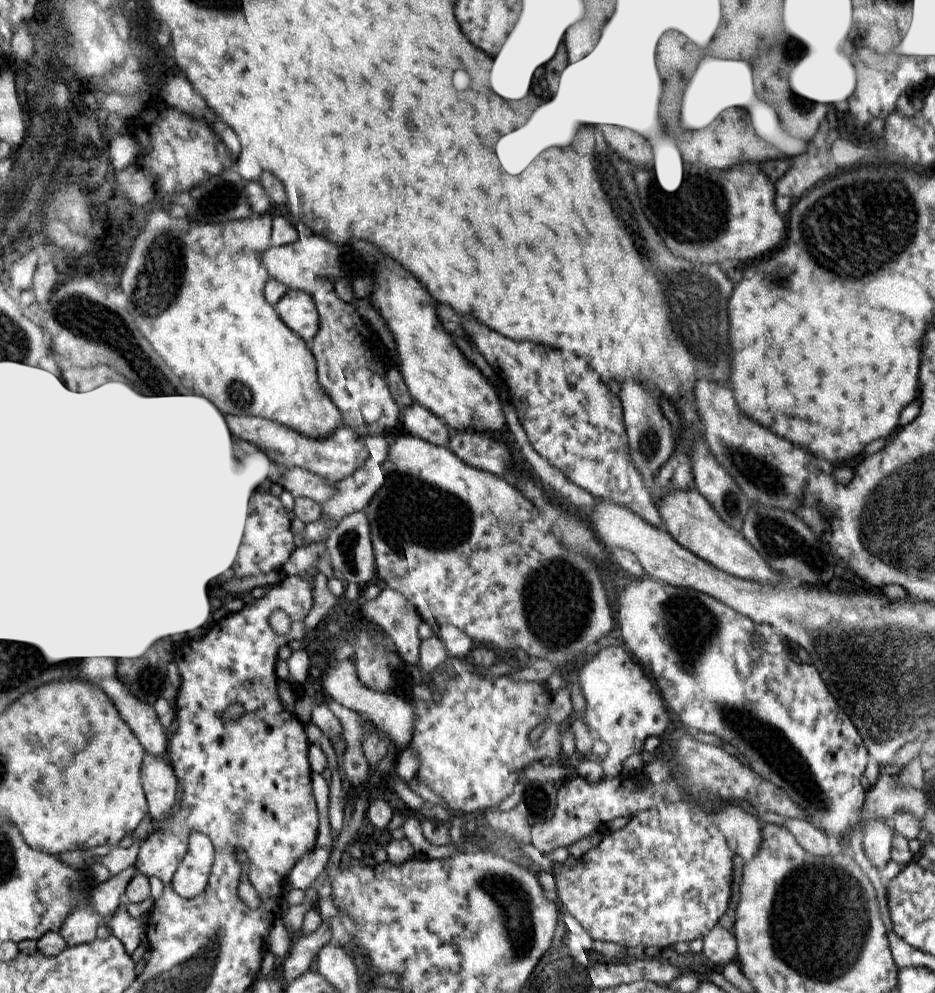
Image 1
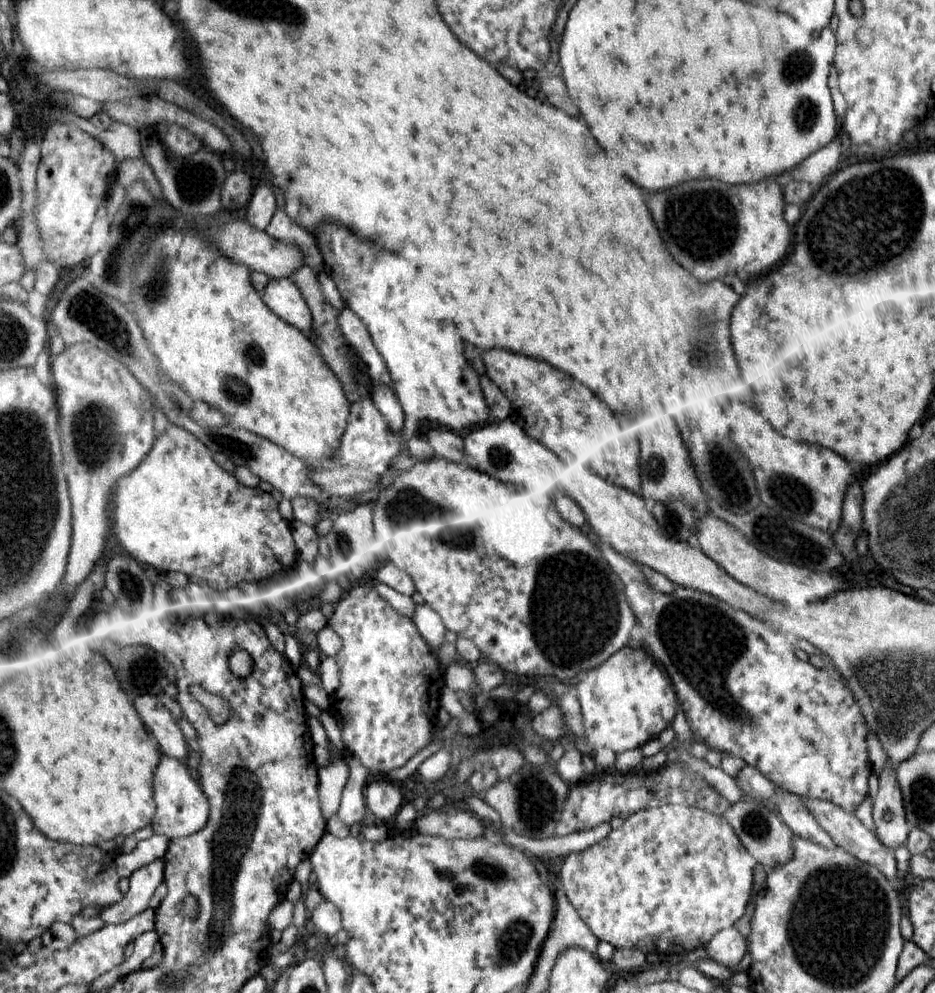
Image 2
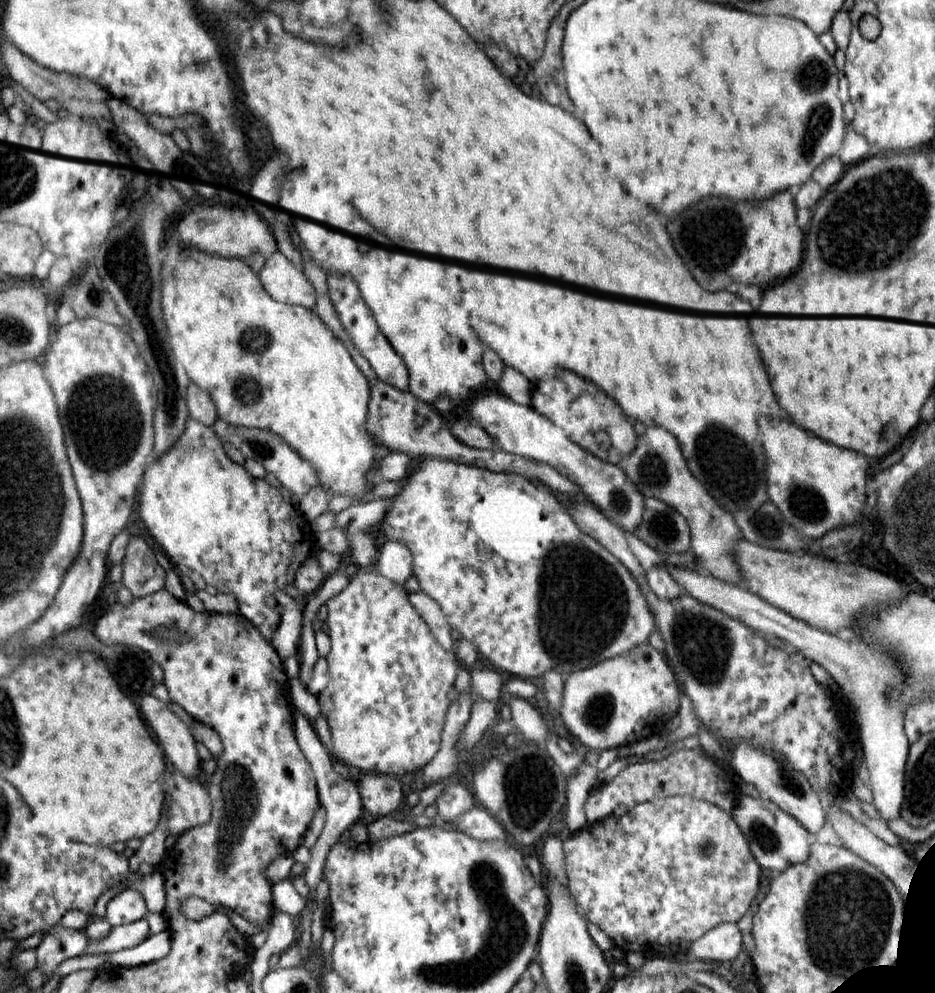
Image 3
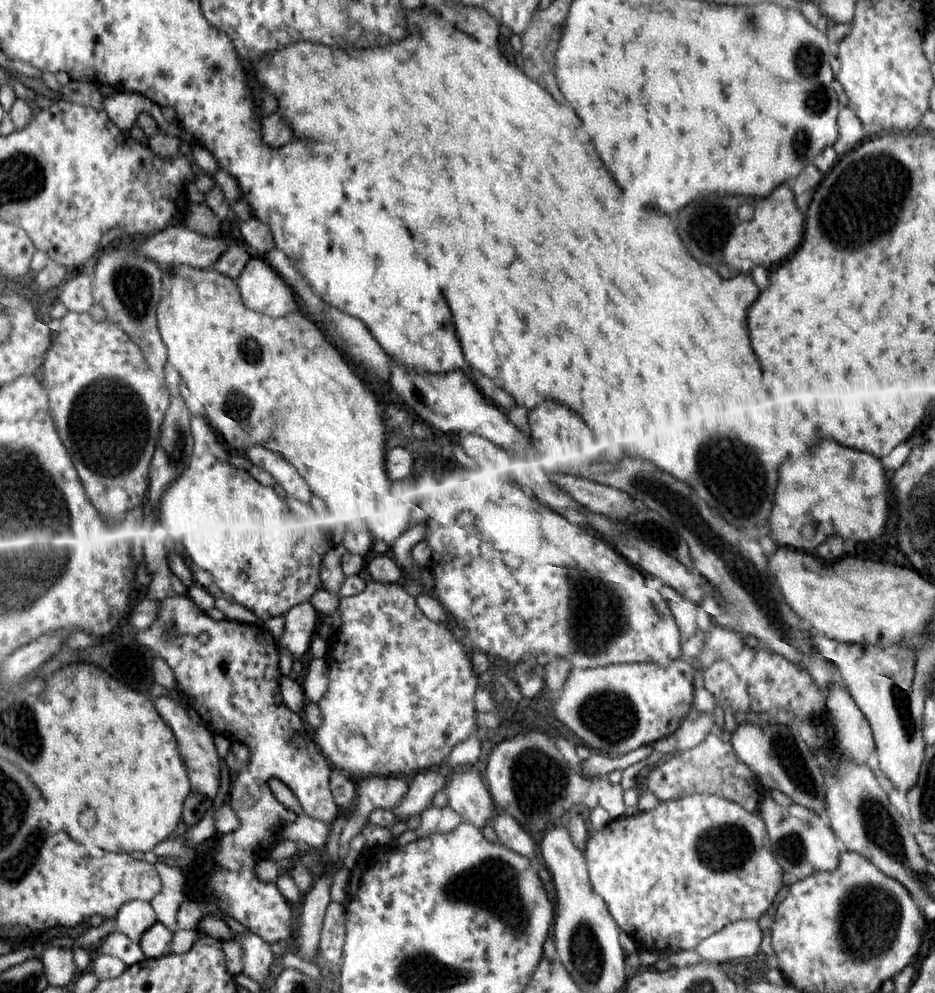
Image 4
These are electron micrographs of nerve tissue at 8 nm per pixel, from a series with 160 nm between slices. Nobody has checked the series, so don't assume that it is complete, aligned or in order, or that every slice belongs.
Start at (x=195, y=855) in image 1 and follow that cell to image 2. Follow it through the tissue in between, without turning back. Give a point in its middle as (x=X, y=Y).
(x=182, y=809)

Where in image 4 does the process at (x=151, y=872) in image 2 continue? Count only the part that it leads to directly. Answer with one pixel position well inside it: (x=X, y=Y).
(x=134, y=918)

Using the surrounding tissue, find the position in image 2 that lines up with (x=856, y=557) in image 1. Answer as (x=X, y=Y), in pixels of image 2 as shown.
(x=864, y=564)

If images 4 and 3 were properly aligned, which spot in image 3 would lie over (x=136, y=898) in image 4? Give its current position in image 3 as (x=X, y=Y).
(x=125, y=895)

